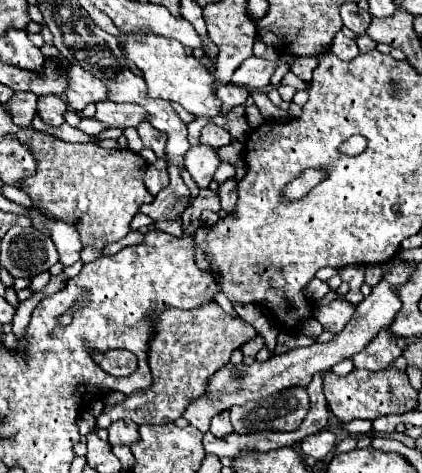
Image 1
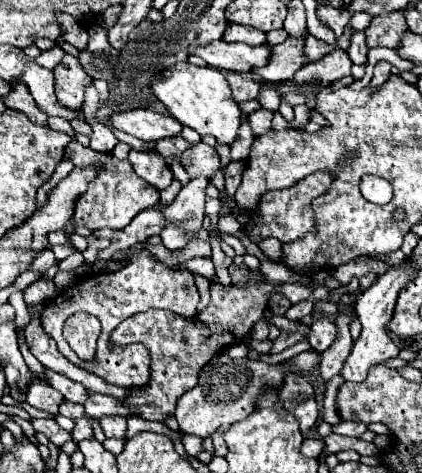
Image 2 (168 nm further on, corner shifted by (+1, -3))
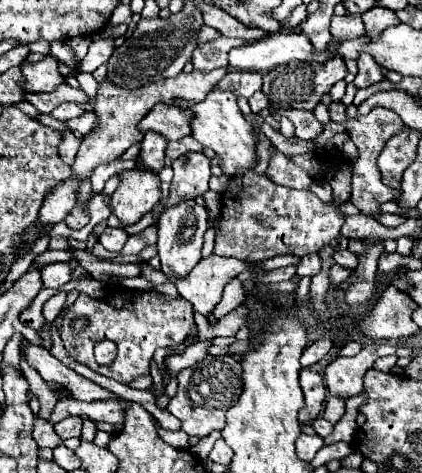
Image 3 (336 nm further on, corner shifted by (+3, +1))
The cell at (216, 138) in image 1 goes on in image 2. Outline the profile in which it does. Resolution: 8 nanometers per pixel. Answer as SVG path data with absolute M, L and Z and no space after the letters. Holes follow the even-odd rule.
M198 143L180 155L180 165L186 169L190 179L196 179L198 175L212 179L214 171L220 169L220 159L218 159L214 147L206 145L206 143Z

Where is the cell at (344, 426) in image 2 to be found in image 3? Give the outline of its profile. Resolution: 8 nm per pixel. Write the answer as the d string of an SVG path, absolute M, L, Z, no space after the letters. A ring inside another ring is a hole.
M316 417L316 419L312 421L312 425L314 425L314 429L316 429L316 433L318 433L320 437L328 437L328 435L332 433L332 429L334 429L334 425L332 425L330 421L326 421L324 417Z

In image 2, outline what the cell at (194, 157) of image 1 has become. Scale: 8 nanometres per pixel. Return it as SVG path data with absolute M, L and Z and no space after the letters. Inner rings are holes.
M196 177L186 187L182 187L176 199L164 209L166 227L160 231L160 237L166 249L184 249L190 243L190 237L202 229L206 185L206 177Z

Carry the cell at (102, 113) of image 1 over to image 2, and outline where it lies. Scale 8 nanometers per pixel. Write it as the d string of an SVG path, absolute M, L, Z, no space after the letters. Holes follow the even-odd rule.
M134 109L112 115L112 125L124 133L130 133L132 137L138 137L144 143L156 143L158 139L182 133L182 125L172 115L156 113L152 109Z

